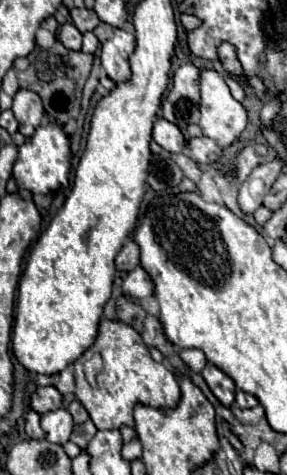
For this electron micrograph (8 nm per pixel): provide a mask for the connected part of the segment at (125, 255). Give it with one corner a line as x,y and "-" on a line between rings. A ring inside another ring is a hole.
128,239
126,245
122,247
122,251
116,257
116,269
118,271
132,271
132,269
138,267
138,263
140,263
138,245
132,239

